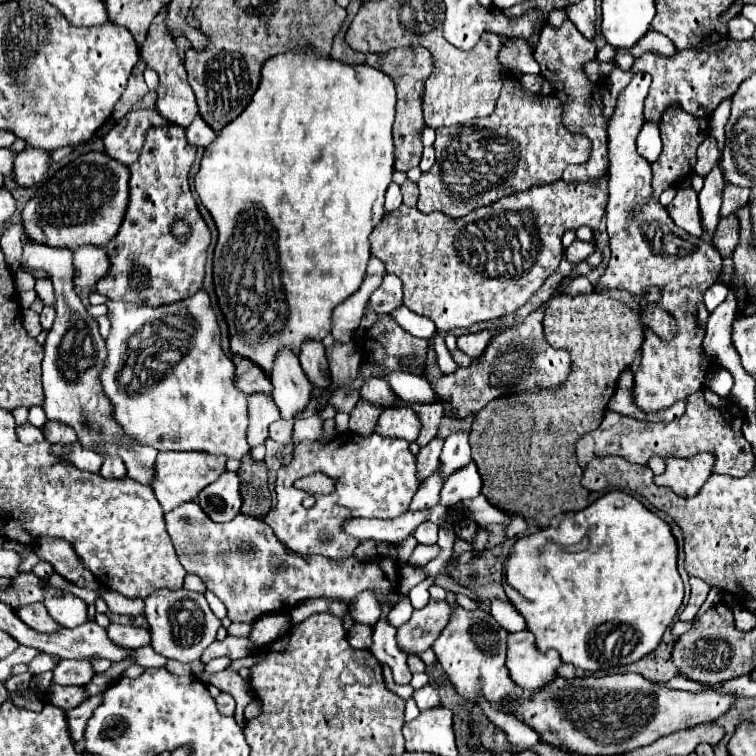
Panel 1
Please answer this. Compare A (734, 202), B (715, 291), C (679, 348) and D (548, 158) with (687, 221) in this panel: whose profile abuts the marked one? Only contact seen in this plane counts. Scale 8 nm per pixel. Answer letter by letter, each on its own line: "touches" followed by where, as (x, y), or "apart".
A: apart
B: apart
C: touches (679, 227)
D: apart

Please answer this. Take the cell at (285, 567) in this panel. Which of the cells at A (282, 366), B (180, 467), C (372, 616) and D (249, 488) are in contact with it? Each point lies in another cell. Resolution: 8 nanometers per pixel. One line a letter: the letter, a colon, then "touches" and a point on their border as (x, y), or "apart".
A: apart
B: touches (178, 506)
C: touches (375, 596)
D: touches (251, 515)

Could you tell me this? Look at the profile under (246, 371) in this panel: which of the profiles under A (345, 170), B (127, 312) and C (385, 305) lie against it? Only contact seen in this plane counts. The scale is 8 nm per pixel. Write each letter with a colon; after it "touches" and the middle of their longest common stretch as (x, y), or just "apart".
A: touches (253, 362)
B: touches (234, 379)
C: apart

